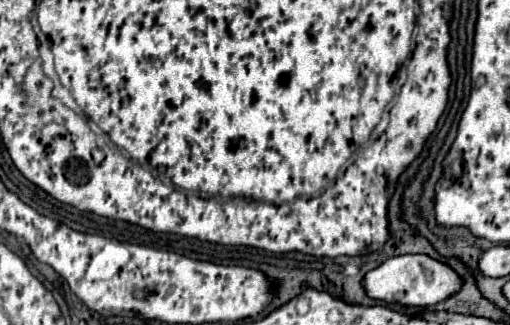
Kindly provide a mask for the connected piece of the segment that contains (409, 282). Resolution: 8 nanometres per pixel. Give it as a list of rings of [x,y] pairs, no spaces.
[[[406,254],[406,256],[394,256],[382,262],[378,268],[370,270],[364,280],[362,288],[372,300],[382,300],[388,304],[400,304],[400,306],[432,306],[446,298],[450,298],[454,292],[458,292],[462,286],[462,280],[456,276],[456,272],[424,254]]]

